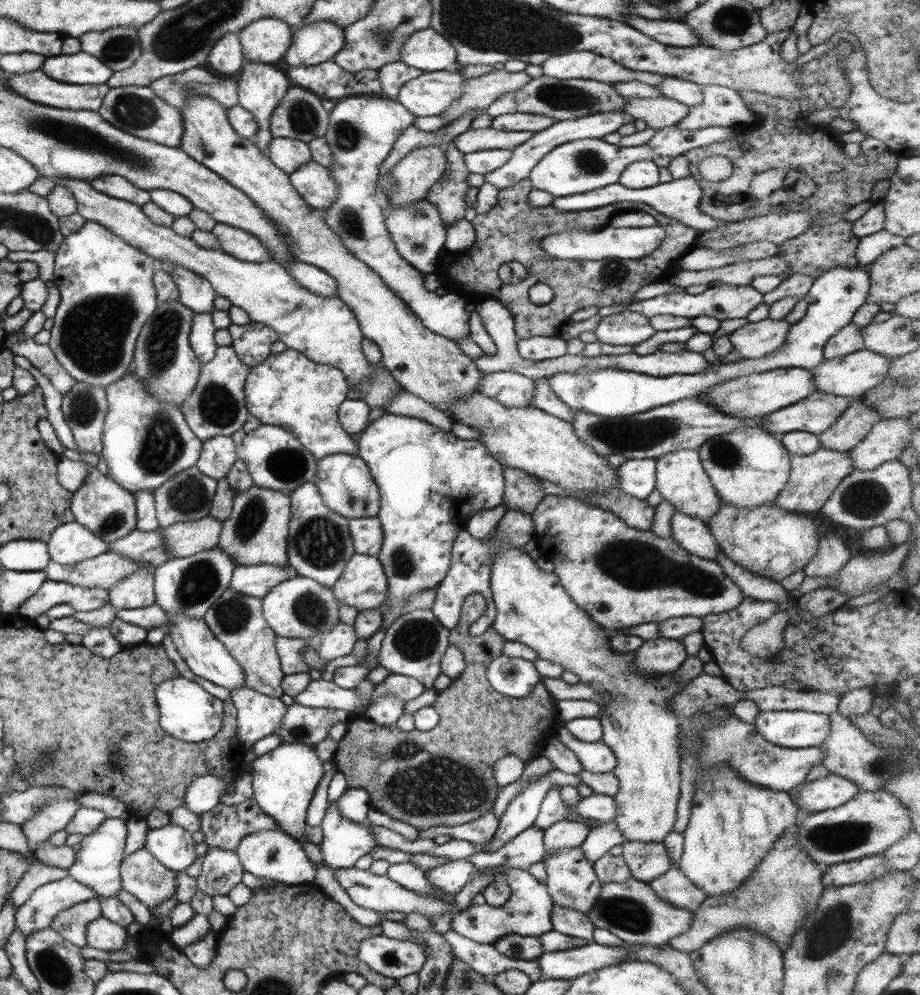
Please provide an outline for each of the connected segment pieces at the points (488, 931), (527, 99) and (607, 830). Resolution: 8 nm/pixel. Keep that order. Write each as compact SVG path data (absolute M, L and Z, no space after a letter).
M505 868L503 873L494 877L494 882L506 882L510 889L508 900L498 908L486 903L482 906L470 906L468 910L459 912L451 918L450 930L462 938L489 945L508 935L535 938L552 931L550 913L553 903L545 884L533 878L527 869L519 868Z
M541 75L529 79L527 83L523 84L523 87L497 97L486 108L486 113L491 118L505 113L539 113L553 117L553 122L555 122L576 119L595 113L622 111L625 99L627 98L621 98L621 94L617 94L613 90L611 84L589 79L557 80Z
M614 822L601 823L597 827L593 827L580 844L579 849L583 851L583 855L587 857L587 862L595 863L603 854L607 853L609 848L613 848L616 844L623 844L625 838L623 834L617 830Z

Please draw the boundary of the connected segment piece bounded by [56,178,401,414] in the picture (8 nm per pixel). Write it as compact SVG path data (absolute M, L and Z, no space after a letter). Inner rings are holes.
M56 178L56 183L63 185L70 190L70 192L72 193L72 196L74 197L74 200L76 201L76 213L79 214L79 216L82 216L86 221L96 222L97 224L100 224L101 226L103 226L103 228L106 228L107 230L109 230L109 232L112 232L113 234L115 234L115 236L119 236L119 238L121 238L123 242L126 242L131 246L134 246L135 248L137 248L137 250L140 250L141 252L143 252L143 254L147 254L147 256L151 256L154 263L167 262L169 264L177 264L177 266L183 266L183 268L187 268L187 270L191 270L191 272L195 272L195 274L198 274L199 276L201 276L201 278L208 280L210 282L211 287L213 287L213 291L215 291L215 294L217 296L224 296L225 298L227 298L227 300L230 301L231 305L239 307L241 308L241 310L244 310L251 321L267 325L269 328L273 329L273 331L277 333L278 340L281 341L285 345L285 347L287 347L288 349L300 352L301 354L304 354L309 360L315 361L315 363L317 364L331 365L332 367L339 369L343 373L343 377L345 377L345 381L347 381L347 386L349 387L353 386L355 390L359 390L361 392L361 396L363 396L363 398L362 399L360 398L358 400L362 400L364 404L367 404L370 407L370 410L373 407L376 407L376 408L379 407L381 408L381 410L383 410L385 414L387 414L384 411L384 405L389 401L391 397L391 393L401 389L401 386L399 386L399 384L397 384L397 382L393 380L393 377L391 376L390 372L384 367L377 368L377 369L371 368L371 363L368 362L367 358L363 356L363 352L361 352L361 339L363 339L363 335L361 334L359 323L357 322L357 319L355 318L354 314L351 312L351 309L341 299L339 299L339 297L337 296L326 297L323 295L319 296L315 293L309 292L309 290L307 290L303 285L300 285L297 282L297 280L295 280L295 278L291 278L291 275L288 273L284 265L275 263L275 261L265 261L265 262L257 262L257 263L243 262L221 251L220 248L217 250L205 250L203 248L199 248L199 246L193 243L193 240L191 240L190 236L189 237L179 236L173 232L173 229L171 229L171 227L162 227L162 226L153 224L143 214L143 211L141 210L140 206L131 204L129 202L108 198L107 196L104 196L103 194L96 192L96 190L93 190L93 187L87 181L75 180L75 179L69 179L69 178Z

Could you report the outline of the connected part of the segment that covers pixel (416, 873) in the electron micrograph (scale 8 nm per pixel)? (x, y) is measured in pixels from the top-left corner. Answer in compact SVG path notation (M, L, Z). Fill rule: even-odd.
M399 862L399 864L389 865L385 876L404 890L413 892L421 897L436 895L428 884L424 872L411 862Z

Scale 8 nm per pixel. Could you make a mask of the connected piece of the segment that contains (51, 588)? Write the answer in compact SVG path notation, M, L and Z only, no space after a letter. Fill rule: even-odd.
M45 579L35 594L31 594L25 602L21 602L17 614L33 622L37 615L45 613L56 604L67 604L75 611L93 610L101 608L108 600L108 592L103 591L101 587L83 588Z

